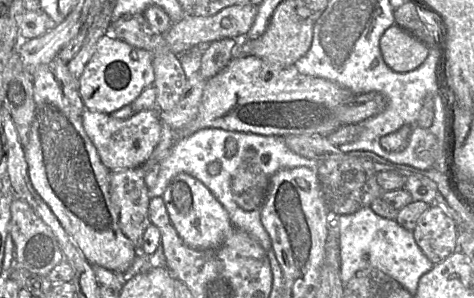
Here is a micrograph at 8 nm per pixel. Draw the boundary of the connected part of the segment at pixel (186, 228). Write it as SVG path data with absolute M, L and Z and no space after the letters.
M180 173L173 177L162 195L162 199L178 235L186 245L193 249L216 248L236 229L227 211L210 190L189 174Z

